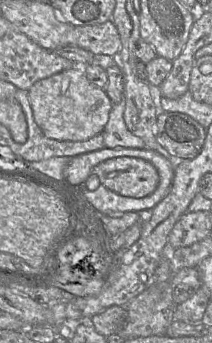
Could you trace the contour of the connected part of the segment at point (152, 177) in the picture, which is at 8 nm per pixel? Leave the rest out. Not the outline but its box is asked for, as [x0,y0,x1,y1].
[92,157,159,198]

